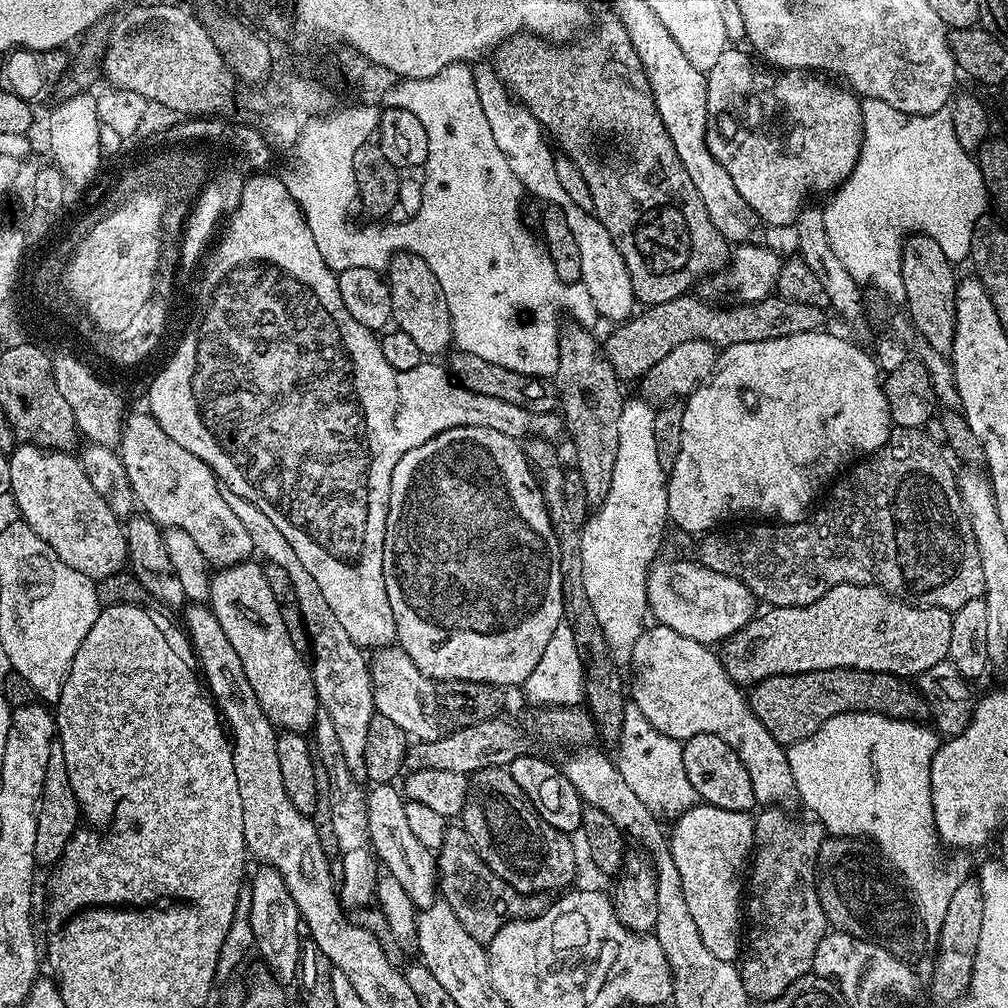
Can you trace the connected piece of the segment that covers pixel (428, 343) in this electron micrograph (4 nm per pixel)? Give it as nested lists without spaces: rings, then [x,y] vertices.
[[[403,251],[389,262],[388,272],[386,271],[392,303],[392,320],[399,331],[414,338],[418,350],[422,350],[424,357],[443,357],[454,344],[450,306],[446,306],[446,298],[440,293],[438,278],[434,278],[434,270],[430,270],[428,263],[421,256],[417,256],[415,251]]]

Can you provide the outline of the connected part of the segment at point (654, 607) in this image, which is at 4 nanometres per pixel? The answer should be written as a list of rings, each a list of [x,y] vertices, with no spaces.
[[[660,558],[648,570],[648,610],[655,623],[678,630],[678,634],[694,638],[694,642],[699,644],[716,646],[727,640],[748,625],[757,611],[756,607],[756,597],[742,581],[711,572],[699,563]]]

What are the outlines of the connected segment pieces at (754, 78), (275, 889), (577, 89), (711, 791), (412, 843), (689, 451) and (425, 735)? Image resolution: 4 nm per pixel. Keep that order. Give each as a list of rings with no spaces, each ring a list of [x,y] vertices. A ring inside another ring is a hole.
[[[729,46],[724,49],[724,53],[718,57],[718,62],[714,62],[712,68],[707,69],[708,89],[706,90],[706,102],[708,103],[708,149],[710,154],[730,174],[734,186],[738,186],[738,194],[746,198],[746,202],[756,211],[765,225],[768,224],[788,224],[795,221],[797,214],[800,213],[802,205],[805,203],[804,195],[807,192],[831,193],[843,184],[846,177],[854,170],[854,166],[860,157],[860,147],[864,141],[864,123],[862,122],[862,100],[855,92],[847,87],[839,88],[839,83],[825,78],[812,70],[802,68],[786,68],[777,70],[759,59],[753,58],[747,51],[739,52],[739,47]]]
[[[271,866],[264,869],[250,880],[252,890],[252,905],[250,906],[250,926],[252,927],[252,939],[255,951],[260,951],[262,959],[268,963],[267,971],[281,985],[295,981],[302,959],[302,947],[300,948],[300,932],[302,936],[302,921],[300,911],[295,902],[290,898],[290,890],[286,890],[286,882],[282,874]]]
[[[609,18],[608,21],[605,22],[604,25],[601,26],[600,29],[597,30],[596,33],[593,34],[589,40],[584,40],[581,44],[570,44],[574,42],[568,42],[565,48],[556,48],[560,46],[550,46],[549,41],[531,34],[521,34],[518,36],[512,36],[511,39],[504,41],[503,44],[500,45],[499,48],[496,49],[494,53],[494,67],[496,69],[496,73],[498,74],[498,78],[503,82],[503,84],[508,88],[509,92],[512,93],[515,99],[519,100],[521,104],[526,105],[526,107],[530,110],[530,114],[534,114],[534,118],[540,123],[541,129],[545,133],[551,134],[554,132],[558,139],[560,139],[560,144],[563,150],[563,153],[571,158],[575,164],[577,164],[582,170],[582,178],[586,178],[586,186],[590,186],[590,198],[594,198],[594,206],[592,207],[592,212],[599,218],[602,222],[602,226],[606,226],[606,230],[610,234],[610,238],[614,242],[614,246],[617,250],[622,254],[622,258],[626,262],[626,270],[628,271],[629,278],[629,286],[631,288],[631,295],[636,295],[638,299],[644,303],[644,306],[651,306],[654,304],[661,304],[662,302],[670,302],[674,298],[678,298],[679,296],[683,296],[685,294],[691,293],[693,291],[694,286],[699,285],[700,281],[711,276],[713,272],[720,271],[721,268],[724,267],[725,264],[728,263],[728,257],[730,255],[730,244],[729,241],[725,240],[724,235],[720,233],[718,229],[714,226],[714,222],[710,222],[710,214],[706,214],[706,206],[702,206],[702,198],[698,198],[698,190],[694,190],[694,182],[690,182],[690,174],[686,174],[686,166],[682,166],[682,162],[678,158],[678,150],[674,150],[674,142],[670,142],[670,134],[666,132],[666,126],[662,126],[662,118],[658,114],[658,110],[656,109],[656,103],[654,102],[654,98],[652,97],[652,91],[650,90],[650,86],[648,85],[648,79],[646,78],[646,74],[644,73],[644,68],[640,64],[640,59],[638,58],[638,54],[634,50],[634,42],[630,42],[630,34],[626,34],[626,30],[622,26],[622,22],[615,18]],[[600,136],[604,140],[609,140],[612,144],[620,144],[620,148],[622,151],[628,155],[628,165],[625,166],[624,169],[619,172],[616,168],[611,168],[608,164],[600,164]]]
[[[698,734],[683,741],[683,747],[686,775],[703,803],[731,812],[751,813],[757,807],[754,786],[750,782],[750,774],[746,774],[746,766],[742,766],[742,758],[738,758],[736,751],[722,742],[722,738],[714,734]]]
[[[372,784],[367,789],[368,838],[379,863],[383,867],[384,864],[388,867],[385,869],[394,878],[398,878],[398,882],[402,882],[402,890],[406,890],[406,894],[410,894],[417,909],[423,910],[434,902],[434,889],[438,884],[436,857],[433,849],[422,846],[422,842],[418,842],[418,838],[414,838],[404,813],[405,797],[397,789],[396,793],[394,789],[392,784]]]
[[[817,330],[815,332],[803,332],[802,334],[790,334],[790,338],[772,338],[770,342],[738,342],[734,346],[723,349],[717,355],[716,358],[716,370],[708,377],[707,380],[703,381],[694,391],[691,396],[687,397],[683,401],[682,407],[684,413],[680,419],[680,437],[682,438],[682,446],[678,450],[678,458],[674,462],[674,466],[670,470],[670,475],[667,477],[668,485],[668,519],[674,525],[677,524],[684,532],[696,532],[695,534],[707,534],[720,524],[723,520],[728,520],[731,516],[756,516],[752,518],[775,518],[779,523],[782,524],[797,524],[800,520],[805,519],[809,515],[810,509],[813,507],[812,499],[816,496],[816,484],[815,480],[828,480],[831,481],[833,477],[837,475],[836,471],[840,468],[840,459],[843,458],[844,452],[864,452],[860,454],[871,454],[877,452],[881,446],[888,440],[889,436],[894,431],[894,425],[890,418],[890,410],[888,409],[888,403],[884,397],[884,389],[882,387],[882,373],[873,357],[868,356],[859,348],[856,344],[851,344],[848,340],[843,340],[840,336],[835,336],[834,333],[828,332],[829,330]],[[827,436],[840,436],[836,440],[836,444],[840,448],[828,448]]]
[[[389,646],[375,649],[370,656],[370,671],[372,674],[372,693],[374,694],[374,702],[379,715],[390,718],[390,722],[395,722],[398,730],[402,730],[405,736],[416,742],[436,740],[442,735],[442,728],[440,728],[442,712],[436,699],[437,685],[424,676],[422,670],[418,670],[418,666],[414,666],[410,654],[406,654],[404,648]]]

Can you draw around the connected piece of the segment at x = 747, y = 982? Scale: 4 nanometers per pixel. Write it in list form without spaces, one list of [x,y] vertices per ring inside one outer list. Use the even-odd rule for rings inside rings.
[[[764,806],[754,816],[754,855],[746,880],[746,955],[739,970],[745,989],[752,992],[755,988],[766,988],[765,995],[769,999],[778,998],[794,982],[798,982],[798,978],[812,972],[814,950],[818,950],[818,942],[822,942],[830,928],[816,889],[816,859],[826,829],[819,822],[799,820],[792,815],[796,814],[779,806]]]

